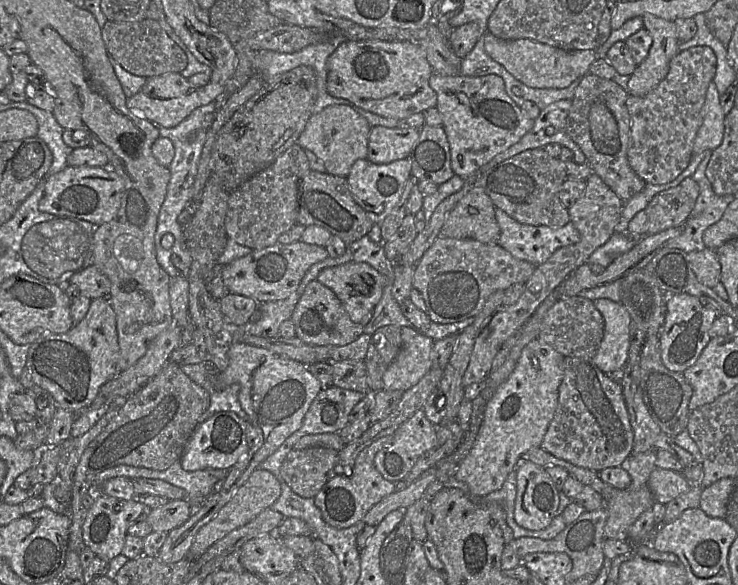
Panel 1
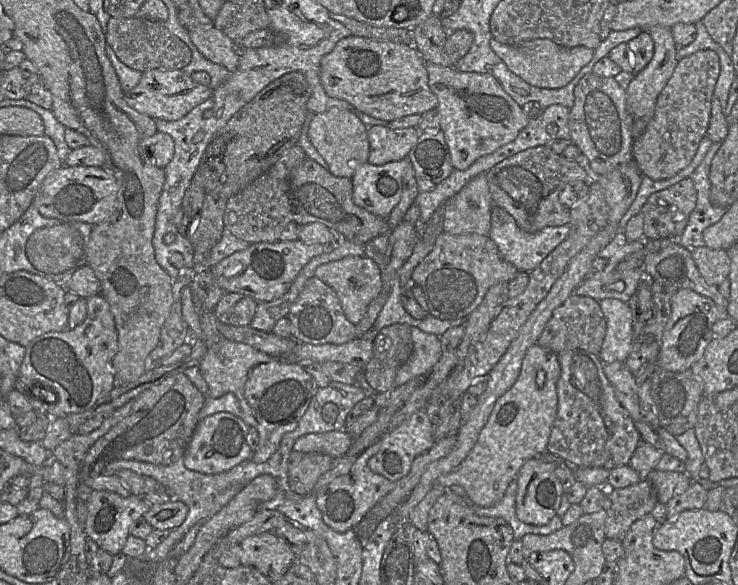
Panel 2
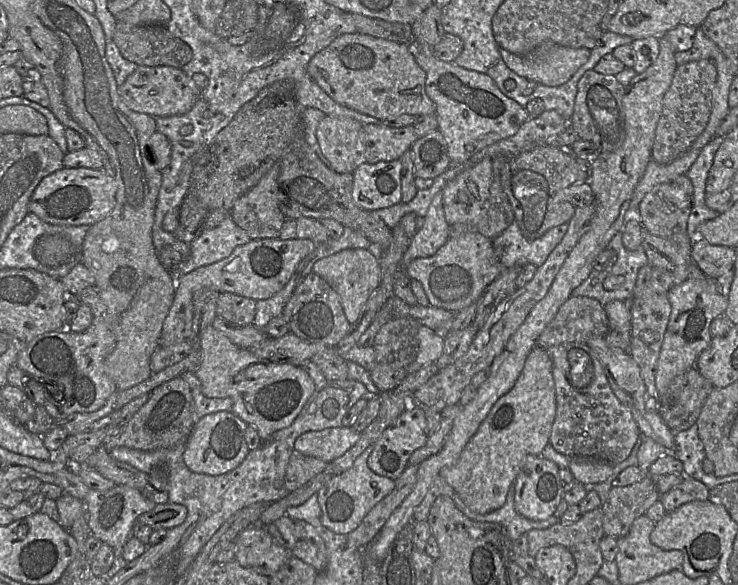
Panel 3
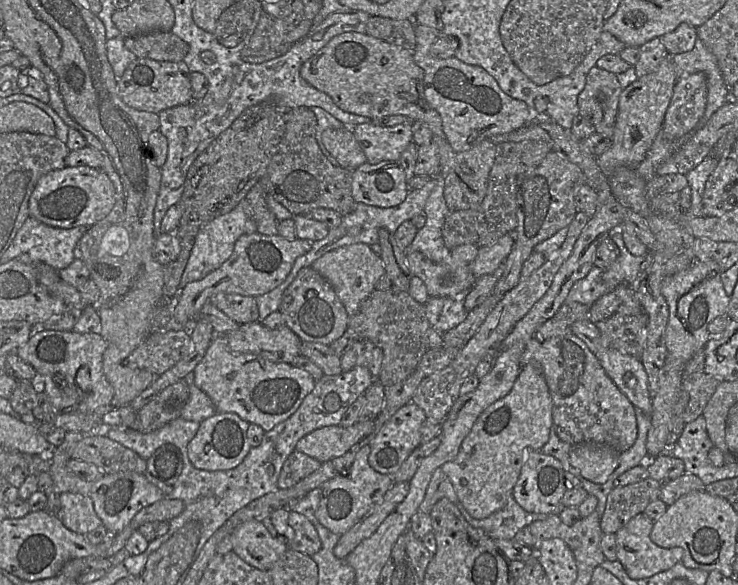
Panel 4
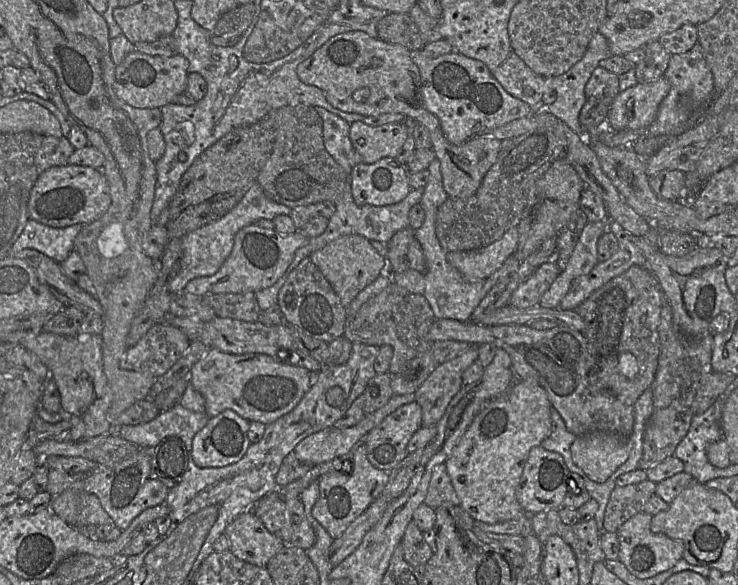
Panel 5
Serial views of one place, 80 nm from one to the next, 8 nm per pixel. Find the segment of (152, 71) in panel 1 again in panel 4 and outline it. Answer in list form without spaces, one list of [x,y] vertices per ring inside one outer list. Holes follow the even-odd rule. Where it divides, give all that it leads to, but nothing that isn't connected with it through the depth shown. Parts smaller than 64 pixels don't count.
[[[151,32],[124,37],[124,44],[137,58],[155,61],[184,61],[189,52],[189,45],[172,32]]]

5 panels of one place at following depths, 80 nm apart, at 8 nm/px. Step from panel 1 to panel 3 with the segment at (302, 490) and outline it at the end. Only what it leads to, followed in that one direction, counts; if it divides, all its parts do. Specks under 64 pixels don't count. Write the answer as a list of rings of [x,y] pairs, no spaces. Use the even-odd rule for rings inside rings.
[[[294,450],[286,467],[285,489],[288,493],[291,493],[301,488],[322,473],[326,469],[327,464],[318,458],[303,455]]]

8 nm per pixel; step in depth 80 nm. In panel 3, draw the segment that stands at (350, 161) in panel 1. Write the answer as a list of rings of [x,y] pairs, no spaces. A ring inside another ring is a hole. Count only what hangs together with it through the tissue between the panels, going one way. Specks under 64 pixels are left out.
[[[326,115],[317,126],[316,137],[323,155],[335,172],[352,174],[358,166],[366,163],[363,124],[359,121],[348,117]]]

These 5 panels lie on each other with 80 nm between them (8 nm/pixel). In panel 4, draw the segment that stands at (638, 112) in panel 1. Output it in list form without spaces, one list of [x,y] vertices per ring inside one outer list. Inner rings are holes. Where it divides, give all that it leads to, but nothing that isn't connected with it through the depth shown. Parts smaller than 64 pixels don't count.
[[[703,72],[677,79],[661,131],[678,139],[690,132],[702,118],[707,104],[707,77]]]

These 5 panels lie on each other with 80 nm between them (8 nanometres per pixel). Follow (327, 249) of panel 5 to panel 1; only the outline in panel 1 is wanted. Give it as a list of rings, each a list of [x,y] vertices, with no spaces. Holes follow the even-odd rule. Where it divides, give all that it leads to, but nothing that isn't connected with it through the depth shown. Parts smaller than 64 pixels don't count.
[[[350,261],[325,268],[316,279],[334,292],[355,323],[372,312],[385,287],[385,278],[365,262]]]

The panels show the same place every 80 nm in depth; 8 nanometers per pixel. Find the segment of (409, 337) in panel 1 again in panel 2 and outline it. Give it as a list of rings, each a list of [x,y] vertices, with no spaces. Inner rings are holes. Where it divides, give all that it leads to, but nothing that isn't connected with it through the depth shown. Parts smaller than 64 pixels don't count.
[[[411,327],[414,350],[410,358],[402,365],[395,376],[395,387],[426,375],[440,360],[443,352],[440,337]]]

